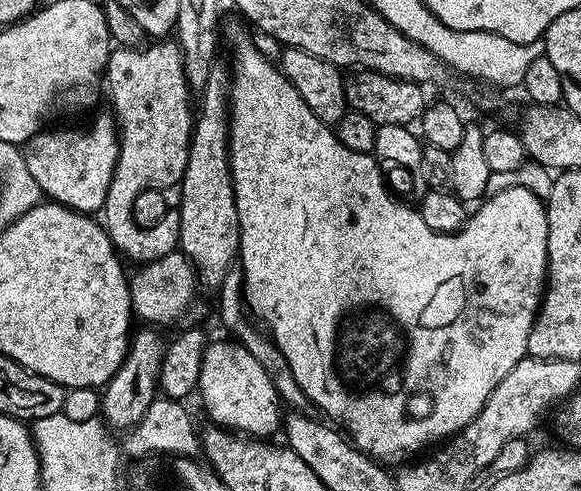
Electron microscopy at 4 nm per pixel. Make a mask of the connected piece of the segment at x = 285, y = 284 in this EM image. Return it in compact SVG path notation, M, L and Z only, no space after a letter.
M237 36L235 43L235 52L229 62L229 134L231 176L239 218L237 259L243 269L241 292L246 310L262 324L266 334L284 355L308 401L324 416L328 415L326 418L332 424L340 423L335 425L342 428L358 451L369 453L372 459L384 464L398 464L411 457L406 455L430 443L442 444L464 431L477 413L481 413L485 401L489 401L489 393L493 393L493 389L509 377L513 365L528 358L529 333L539 314L547 281L547 209L544 200L524 187L510 187L488 194L474 208L476 211L470 212L460 231L443 235L429 229L414 206L400 201L389 190L374 154L354 151L344 145L338 134L328 124L322 123L309 105L305 105L301 93L293 89L282 70L272 60L271 64L245 36Z

